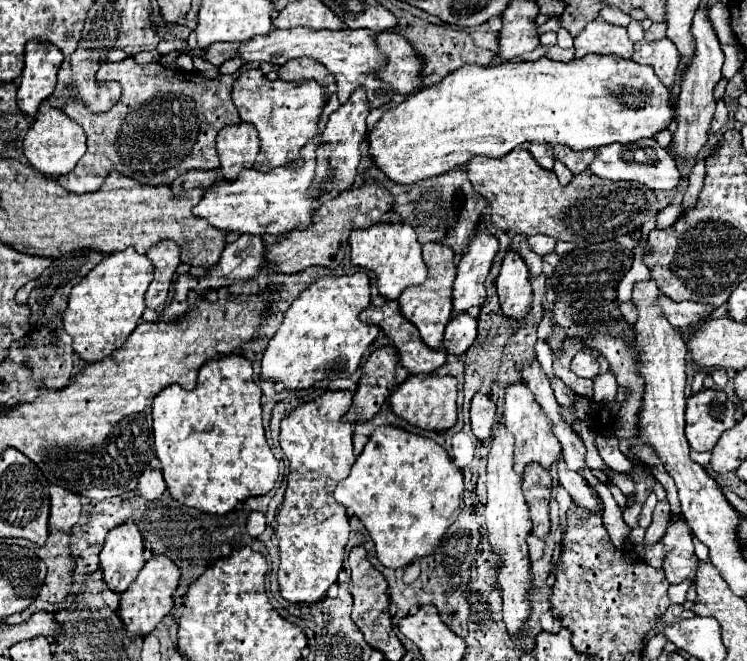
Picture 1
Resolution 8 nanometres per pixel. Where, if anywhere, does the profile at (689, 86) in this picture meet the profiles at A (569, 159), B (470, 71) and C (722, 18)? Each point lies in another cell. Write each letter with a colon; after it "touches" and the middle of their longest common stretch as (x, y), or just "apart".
A: apart
B: touches (673, 116)
C: touches (713, 27)

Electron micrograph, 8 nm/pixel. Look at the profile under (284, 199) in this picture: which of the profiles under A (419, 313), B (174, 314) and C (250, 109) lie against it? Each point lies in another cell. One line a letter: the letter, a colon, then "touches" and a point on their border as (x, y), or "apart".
A: apart
B: touches (249, 233)
C: touches (288, 166)

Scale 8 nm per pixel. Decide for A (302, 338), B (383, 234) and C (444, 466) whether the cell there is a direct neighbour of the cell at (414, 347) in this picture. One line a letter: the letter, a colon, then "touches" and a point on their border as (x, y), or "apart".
A: touches (365, 321)
B: touches (389, 300)
C: apart

